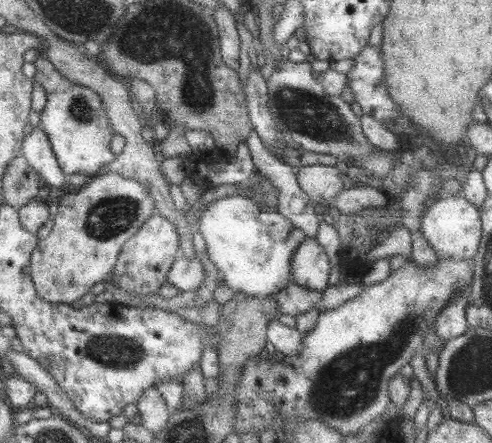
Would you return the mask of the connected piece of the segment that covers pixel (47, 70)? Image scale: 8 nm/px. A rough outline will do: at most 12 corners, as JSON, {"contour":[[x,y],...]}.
{"contour":[[44,50],[40,126],[69,176],[116,160],[97,91],[62,75]]}

